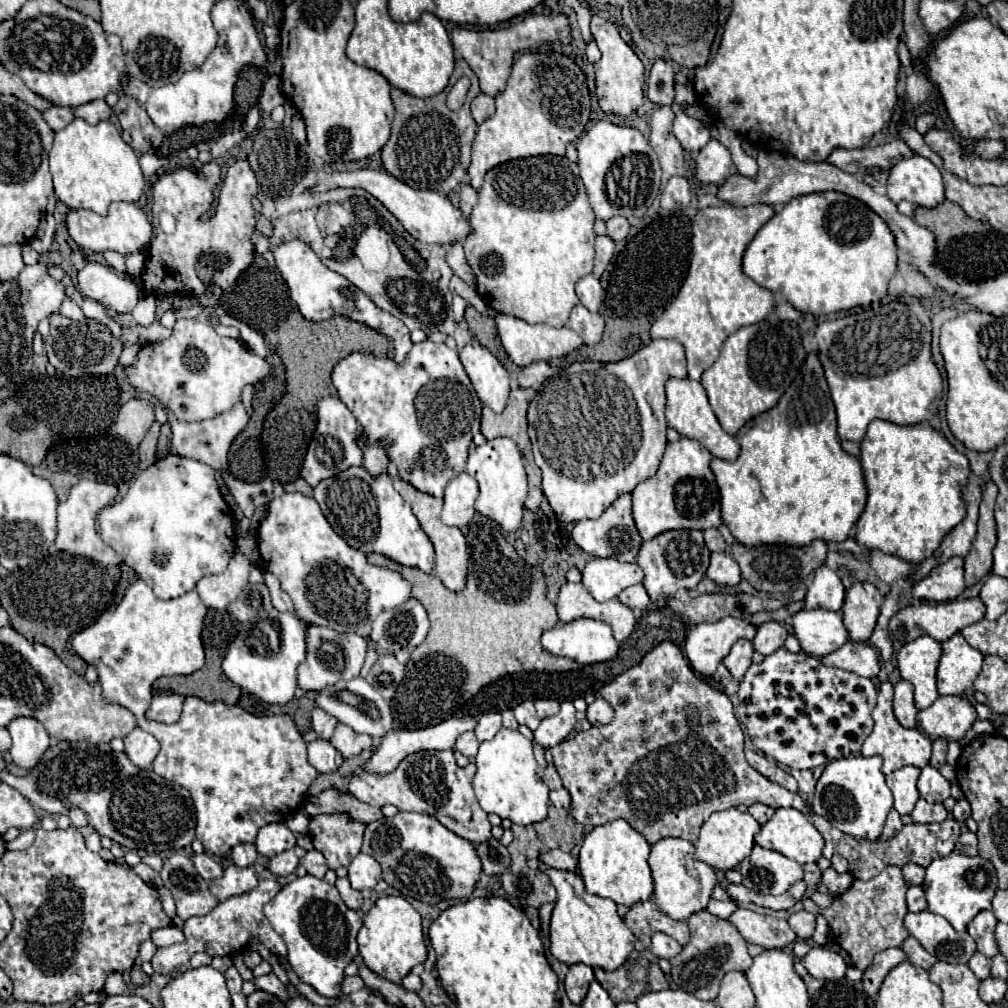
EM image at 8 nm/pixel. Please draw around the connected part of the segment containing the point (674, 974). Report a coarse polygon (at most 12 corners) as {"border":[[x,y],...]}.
{"border":[[707,909],[687,919],[691,939],[669,961],[671,979],[715,1001],[723,975],[753,957],[729,921]]}

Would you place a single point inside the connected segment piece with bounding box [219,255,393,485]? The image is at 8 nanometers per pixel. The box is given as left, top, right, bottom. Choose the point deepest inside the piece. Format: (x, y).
(309, 351)

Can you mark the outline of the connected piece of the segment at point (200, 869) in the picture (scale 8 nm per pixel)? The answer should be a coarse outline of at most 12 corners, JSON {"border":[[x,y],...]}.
{"border":[[207,853],[195,855],[197,873],[207,881],[221,877],[221,863]]}

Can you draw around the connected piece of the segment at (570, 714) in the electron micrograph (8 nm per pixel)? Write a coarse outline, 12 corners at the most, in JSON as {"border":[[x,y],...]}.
{"border":[[561,703],[561,711],[541,721],[535,743],[545,749],[563,741],[575,725],[575,707]]}

